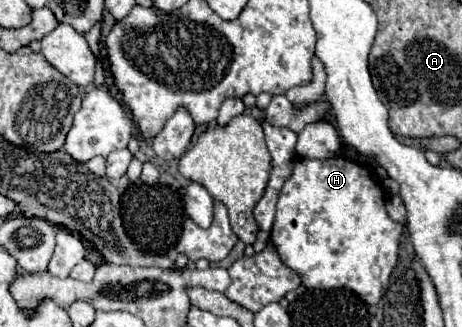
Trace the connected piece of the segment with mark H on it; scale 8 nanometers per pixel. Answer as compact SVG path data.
M298 160L292 174L286 178L276 204L276 218L270 232L270 242L276 246L280 260L294 270L304 288L332 290L346 288L360 296L368 308L374 308L384 288L388 286L390 274L398 262L402 224L394 222L386 212L386 194L382 186L372 178L370 170L346 160Z

